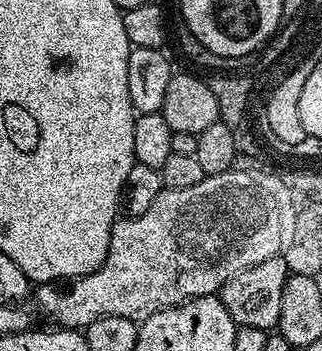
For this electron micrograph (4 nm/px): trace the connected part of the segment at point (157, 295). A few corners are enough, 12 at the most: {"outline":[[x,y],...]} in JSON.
{"outline":[[252,170],[162,187],[118,219],[58,328],[144,322],[282,255],[298,205]]}

